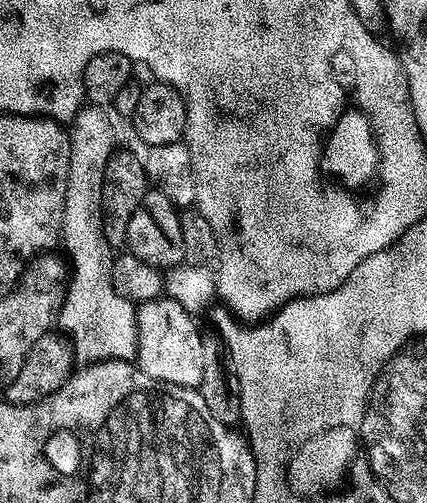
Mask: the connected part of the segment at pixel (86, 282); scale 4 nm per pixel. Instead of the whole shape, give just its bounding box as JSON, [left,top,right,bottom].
[60,105,138,365]

